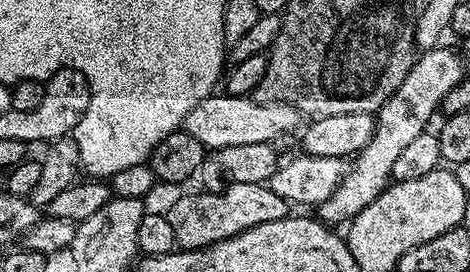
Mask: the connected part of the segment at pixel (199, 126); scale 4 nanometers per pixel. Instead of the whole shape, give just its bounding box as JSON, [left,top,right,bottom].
[184,94,300,150]

